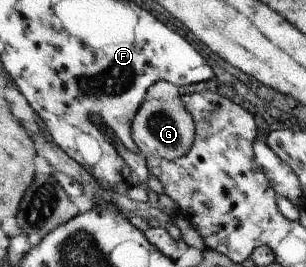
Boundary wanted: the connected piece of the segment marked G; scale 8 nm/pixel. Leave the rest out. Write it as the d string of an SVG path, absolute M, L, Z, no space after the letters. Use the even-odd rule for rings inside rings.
M181 96L171 101L149 99L139 109L134 121L133 137L141 152L147 156L158 157L166 160L176 160L186 156L194 145L197 135L197 123L181 103Z

